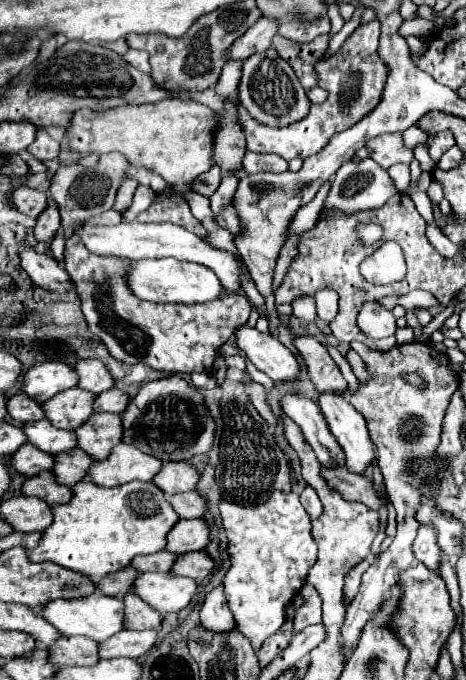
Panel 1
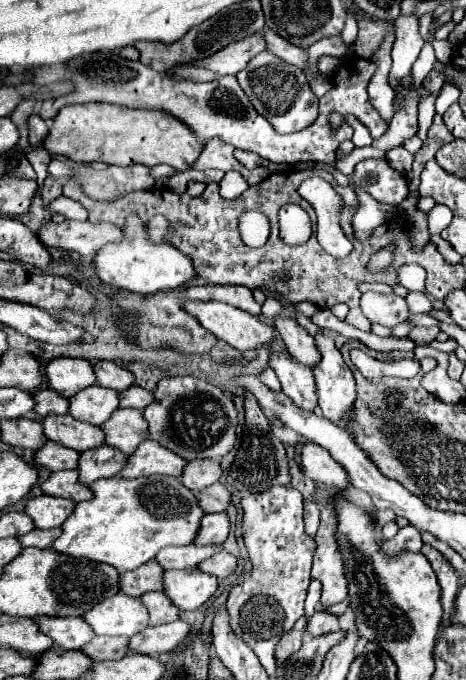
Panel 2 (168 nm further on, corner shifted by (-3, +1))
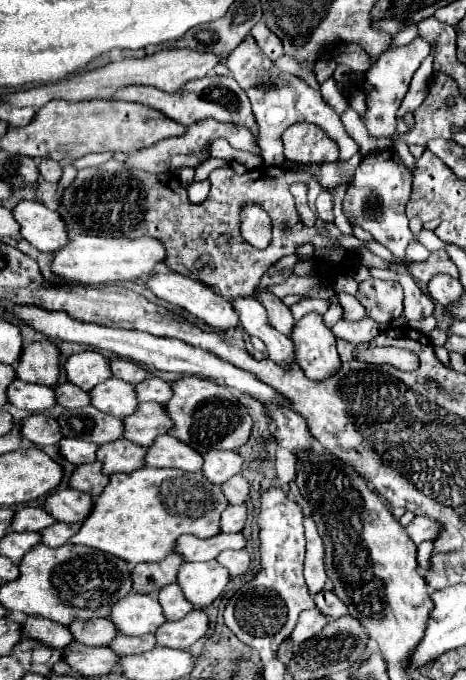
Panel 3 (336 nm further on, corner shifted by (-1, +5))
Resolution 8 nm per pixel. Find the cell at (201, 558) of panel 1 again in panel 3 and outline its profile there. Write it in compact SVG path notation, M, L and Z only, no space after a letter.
M240 549L240 551L222 551L216 559L218 563L222 563L232 577L236 575L244 575L248 569L250 569L250 553Z

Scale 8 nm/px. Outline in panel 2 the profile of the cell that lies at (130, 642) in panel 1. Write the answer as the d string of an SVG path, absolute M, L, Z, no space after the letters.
M172 621L158 627L146 627L140 635L134 635L128 643L128 651L134 653L164 653L178 647L190 635L190 625L184 621Z

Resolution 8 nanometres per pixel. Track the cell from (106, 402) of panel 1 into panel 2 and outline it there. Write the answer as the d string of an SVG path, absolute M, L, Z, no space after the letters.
M132 385L132 387L128 387L128 391L120 393L120 407L132 407L132 409L142 411L152 401L154 401L152 393L142 387L136 387L136 385Z

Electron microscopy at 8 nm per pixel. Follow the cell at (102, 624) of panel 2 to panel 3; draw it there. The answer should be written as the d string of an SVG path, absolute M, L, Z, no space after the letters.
M130 593L112 607L110 615L116 629L124 635L146 635L154 633L162 623L166 623L162 605L156 595Z

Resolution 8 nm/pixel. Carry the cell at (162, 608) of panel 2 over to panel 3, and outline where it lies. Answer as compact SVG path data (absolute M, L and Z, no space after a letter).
M176 583L162 587L162 591L158 593L158 599L160 599L160 605L162 605L168 621L178 621L194 609L194 605L186 601L182 589Z

